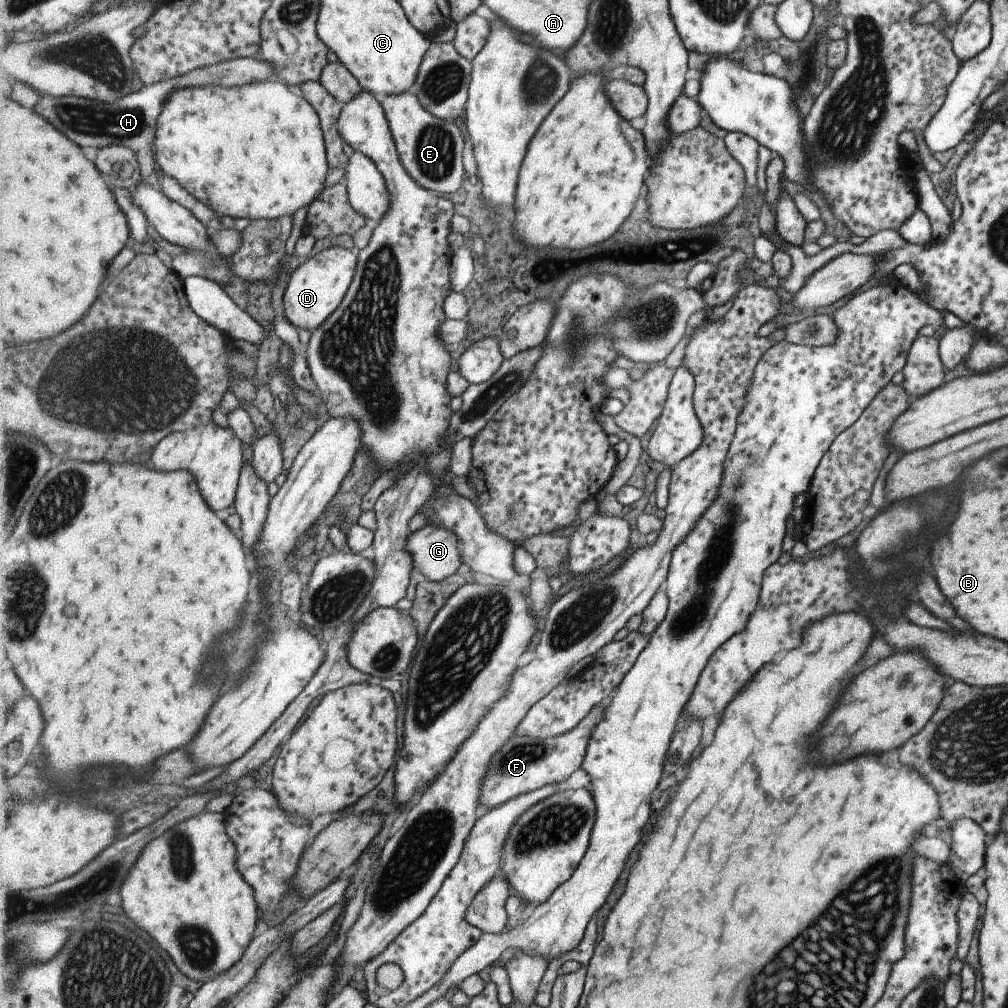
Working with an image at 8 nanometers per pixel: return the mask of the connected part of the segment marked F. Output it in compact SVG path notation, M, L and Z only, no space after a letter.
M608 703L595 706L571 732L558 737L538 739L513 735L491 759L480 801L483 810L486 807L495 808L512 798L543 788L545 785L563 782L575 770L582 768L593 731L606 717L607 706Z

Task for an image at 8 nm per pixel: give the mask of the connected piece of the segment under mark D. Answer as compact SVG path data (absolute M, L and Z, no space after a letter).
M334 245L302 262L291 274L284 292L287 320L305 330L314 331L328 320L344 301L356 276L359 253L355 249Z

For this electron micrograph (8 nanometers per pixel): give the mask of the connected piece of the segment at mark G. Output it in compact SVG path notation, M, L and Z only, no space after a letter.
M425 525L421 530L410 534L407 539L406 550L413 557L414 568L432 581L442 581L459 573L458 568L463 563L460 536L431 525Z

